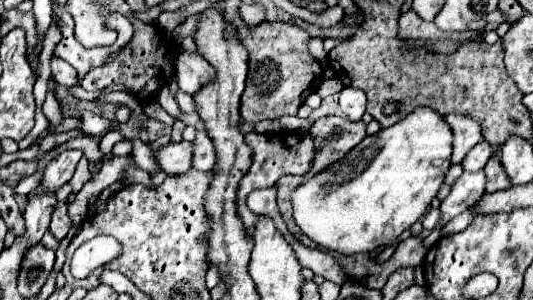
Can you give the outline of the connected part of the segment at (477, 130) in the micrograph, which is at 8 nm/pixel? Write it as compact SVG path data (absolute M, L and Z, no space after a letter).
M449 114L445 116L445 122L449 124L449 128L453 130L453 154L451 154L451 164L459 164L465 154L483 140L481 136L481 126L467 118L467 116L457 116L457 114Z

